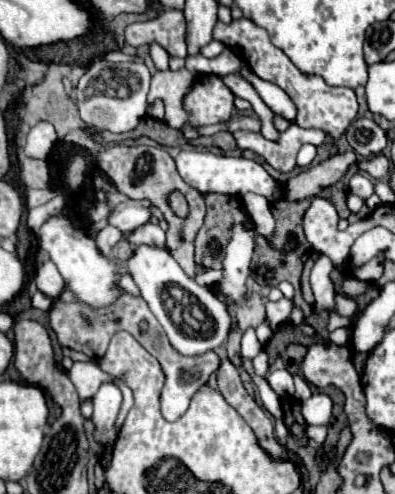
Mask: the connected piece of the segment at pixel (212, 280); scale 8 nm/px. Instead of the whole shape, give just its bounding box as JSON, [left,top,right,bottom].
[194,266,220,286]

